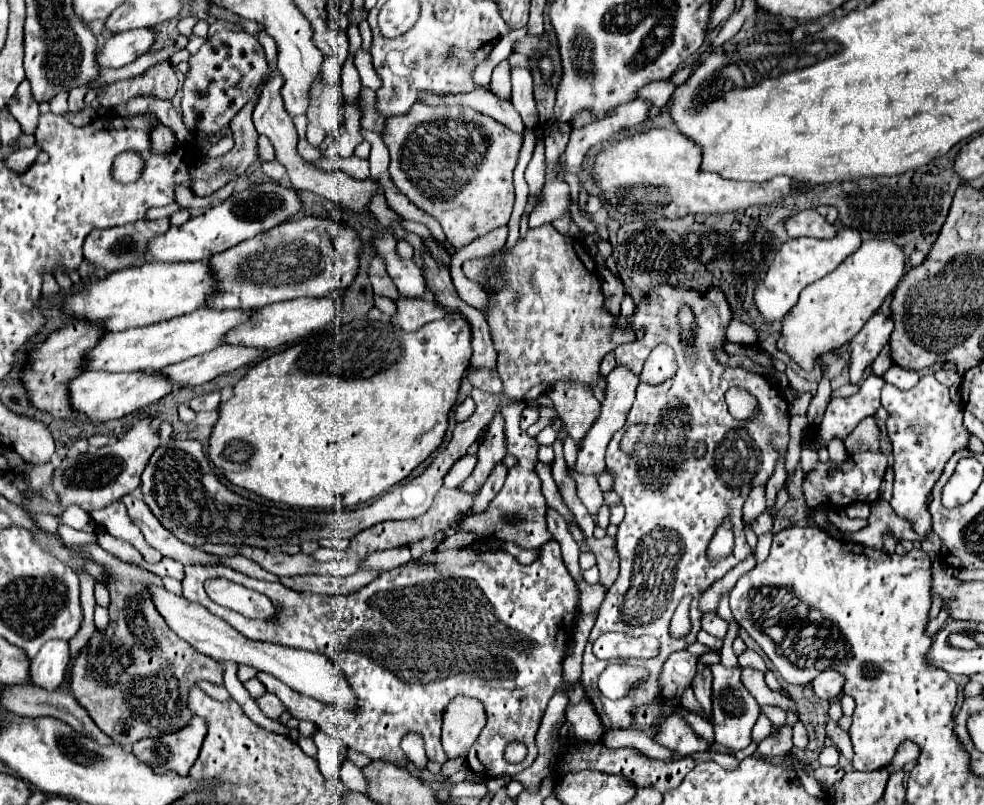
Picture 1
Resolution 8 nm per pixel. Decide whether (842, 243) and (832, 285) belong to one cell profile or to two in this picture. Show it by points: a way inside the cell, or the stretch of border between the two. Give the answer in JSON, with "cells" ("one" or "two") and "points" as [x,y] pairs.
{"cells":"two","points":[[787,315],[789,310],[797,305],[800,293],[807,286],[832,274],[853,252],[856,252],[861,247],[862,241]]}

